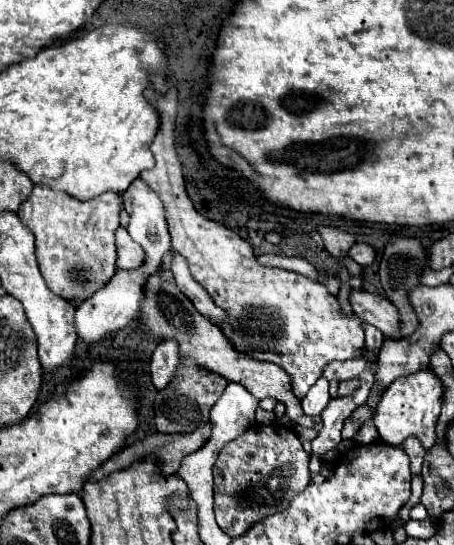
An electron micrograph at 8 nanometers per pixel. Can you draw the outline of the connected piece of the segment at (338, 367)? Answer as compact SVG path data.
M356 359L356 363L360 363L360 365L350 365L350 361L346 361L346 363L328 363L322 371L322 377L328 379L328 381L332 381L332 379L336 379L336 381L354 379L368 367L368 363L364 363L364 359Z

